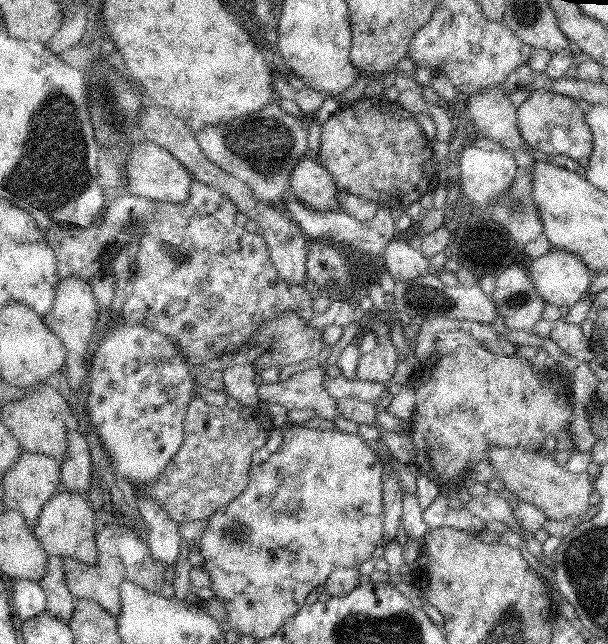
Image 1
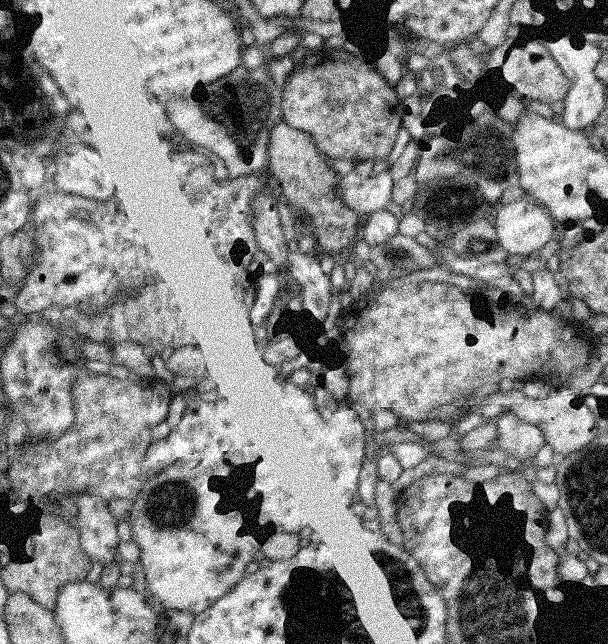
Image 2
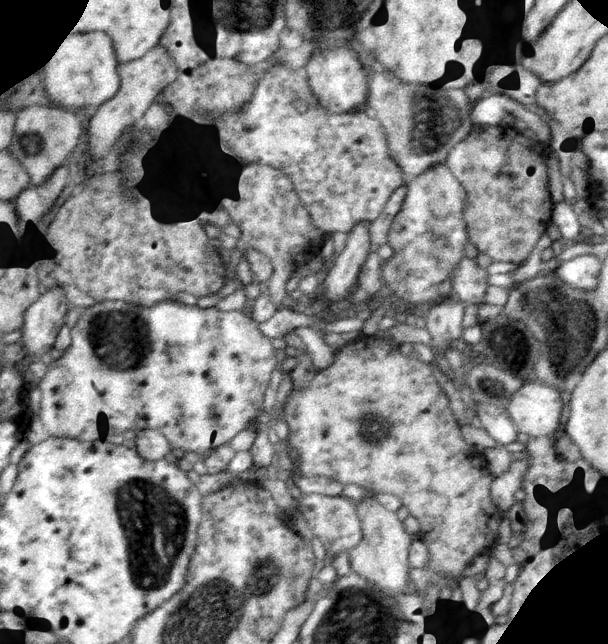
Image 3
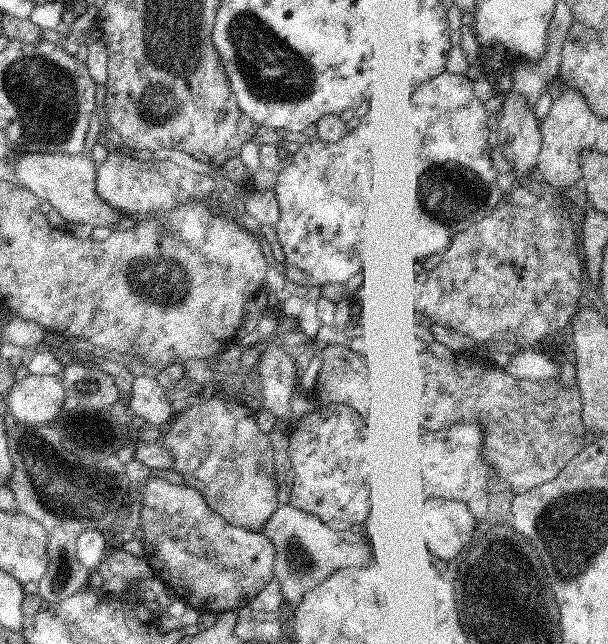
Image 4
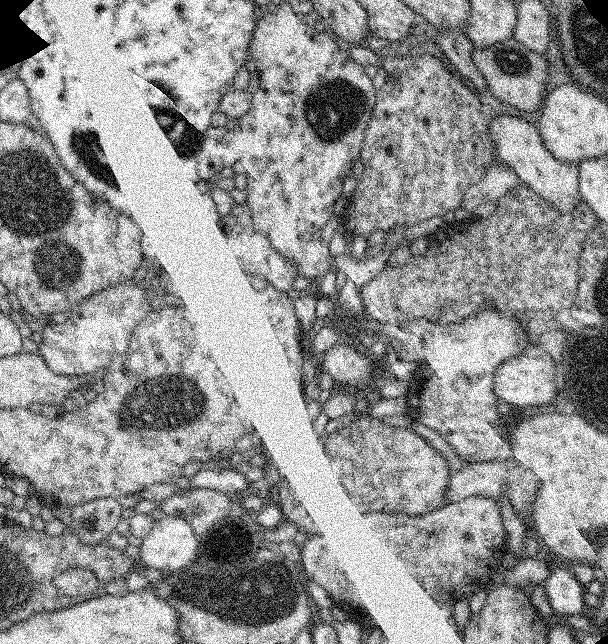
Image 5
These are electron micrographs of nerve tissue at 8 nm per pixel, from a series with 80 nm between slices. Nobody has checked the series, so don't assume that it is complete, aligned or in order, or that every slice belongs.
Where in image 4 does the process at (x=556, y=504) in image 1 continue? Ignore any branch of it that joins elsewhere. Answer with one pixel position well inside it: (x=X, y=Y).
(x=69, y=180)

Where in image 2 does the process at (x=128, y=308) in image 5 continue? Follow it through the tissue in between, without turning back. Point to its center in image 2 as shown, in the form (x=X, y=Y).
(x=522, y=440)

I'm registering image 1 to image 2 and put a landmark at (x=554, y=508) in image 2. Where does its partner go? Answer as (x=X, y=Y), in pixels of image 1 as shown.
(x=558, y=585)

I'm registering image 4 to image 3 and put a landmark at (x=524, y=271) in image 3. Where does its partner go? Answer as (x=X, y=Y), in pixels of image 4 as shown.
(x=135, y=501)

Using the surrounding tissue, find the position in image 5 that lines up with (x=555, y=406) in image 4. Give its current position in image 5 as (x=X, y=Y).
(x=533, y=222)

